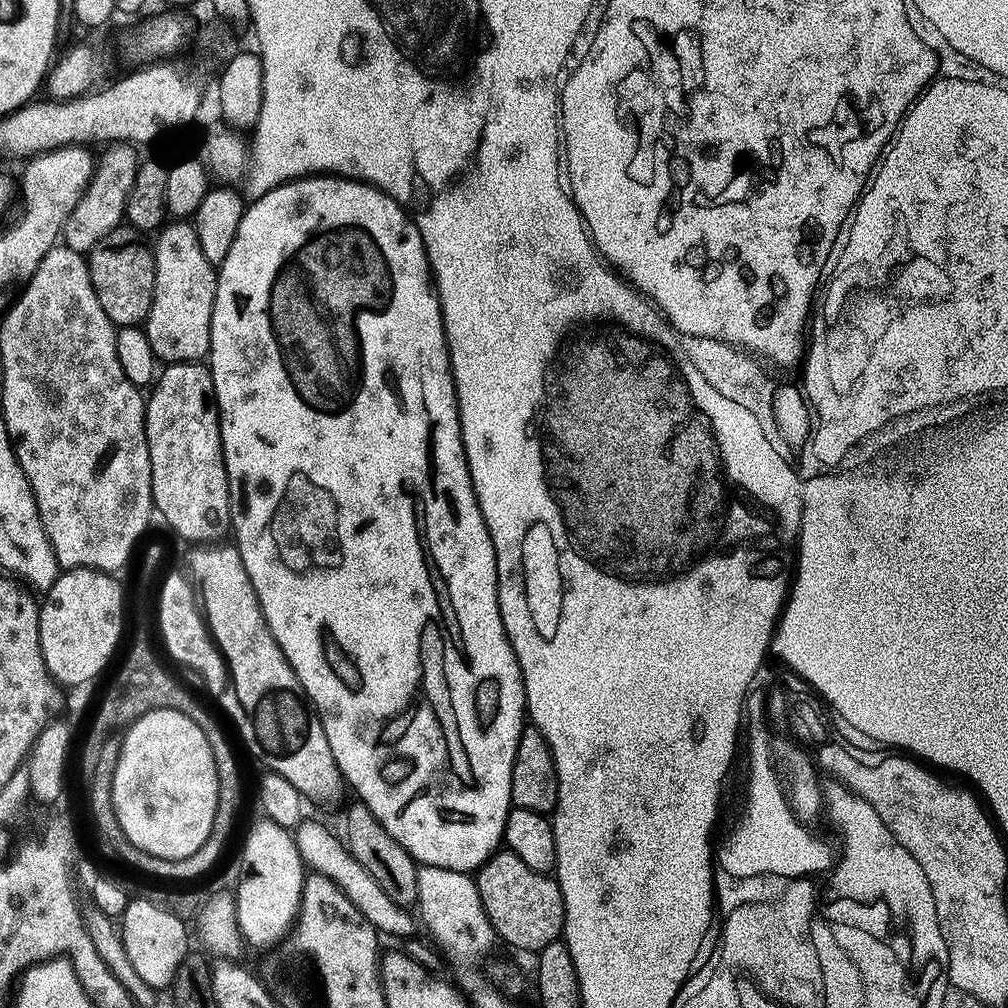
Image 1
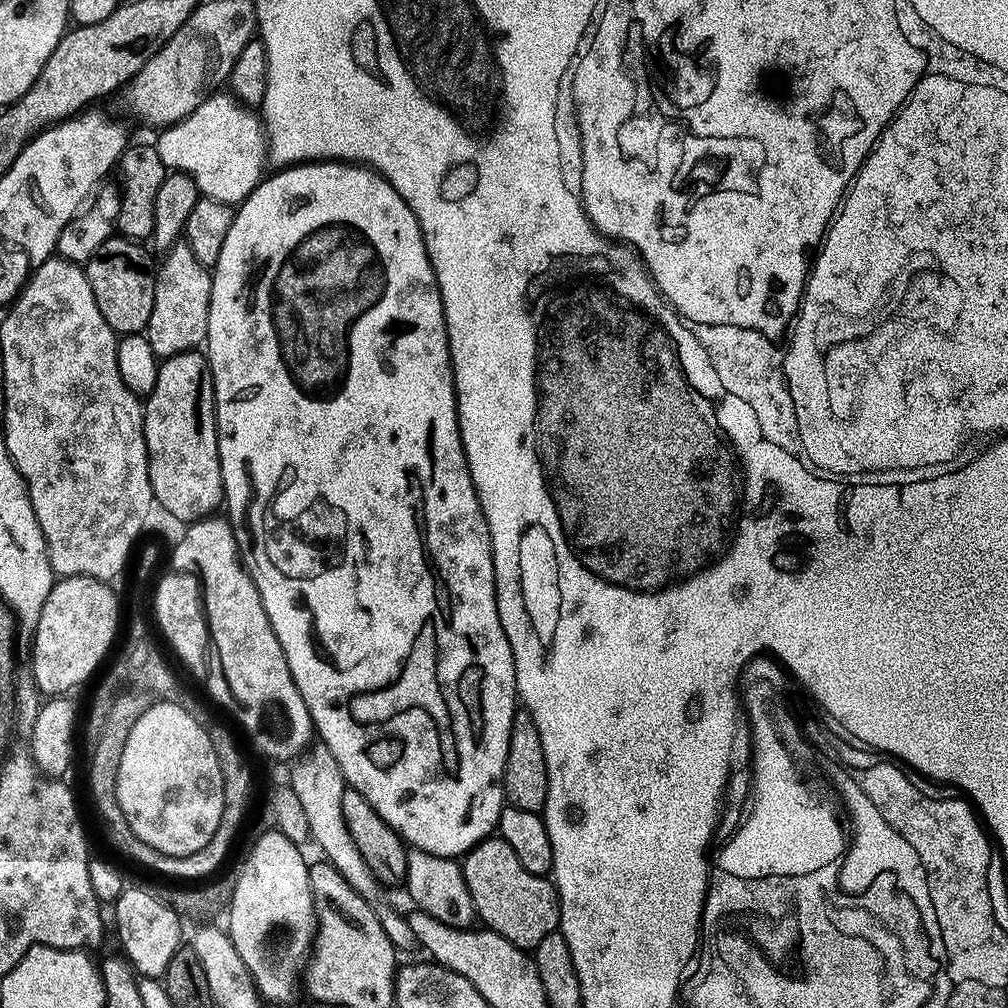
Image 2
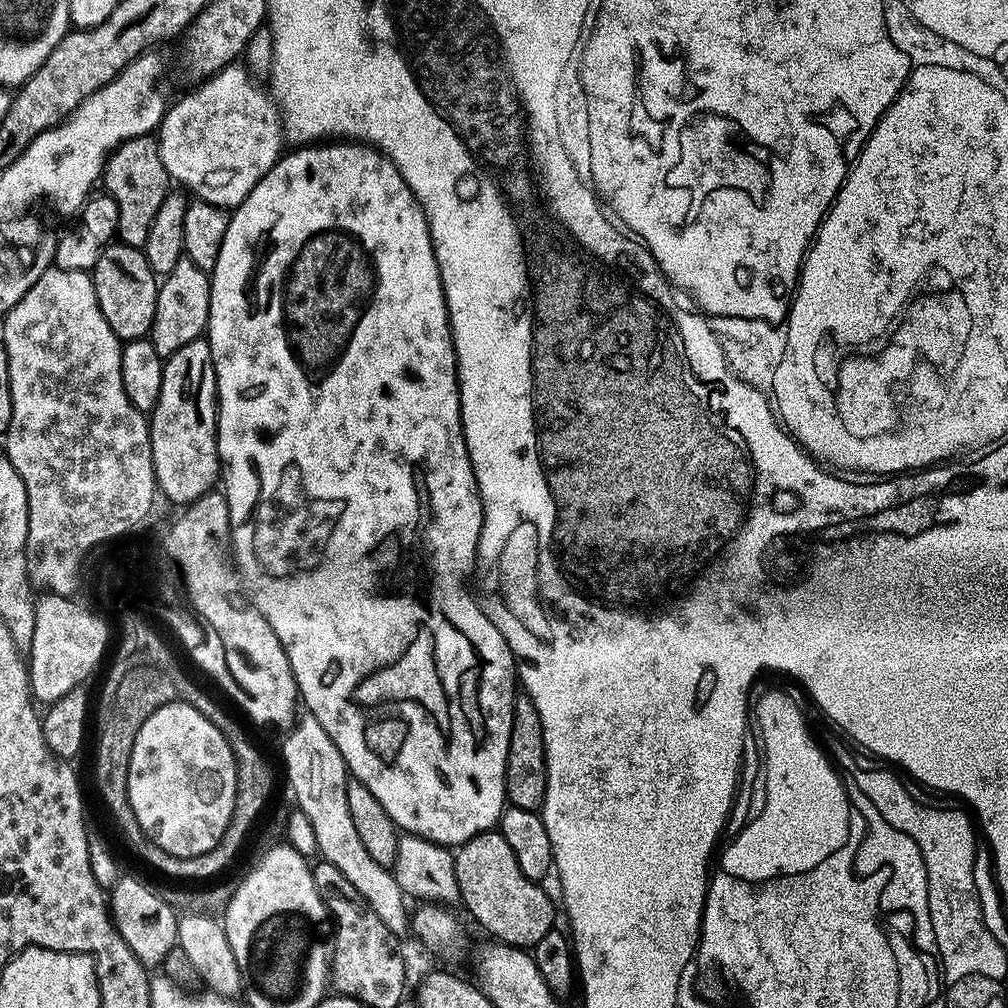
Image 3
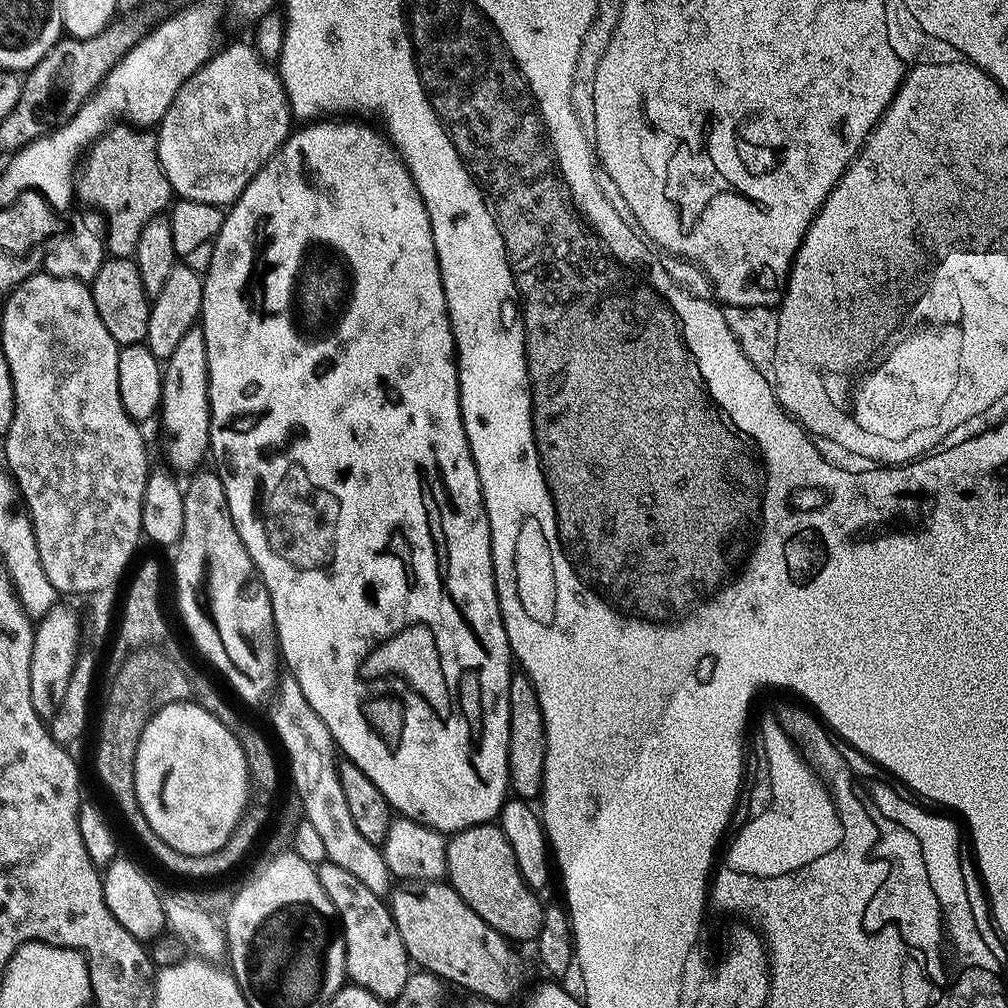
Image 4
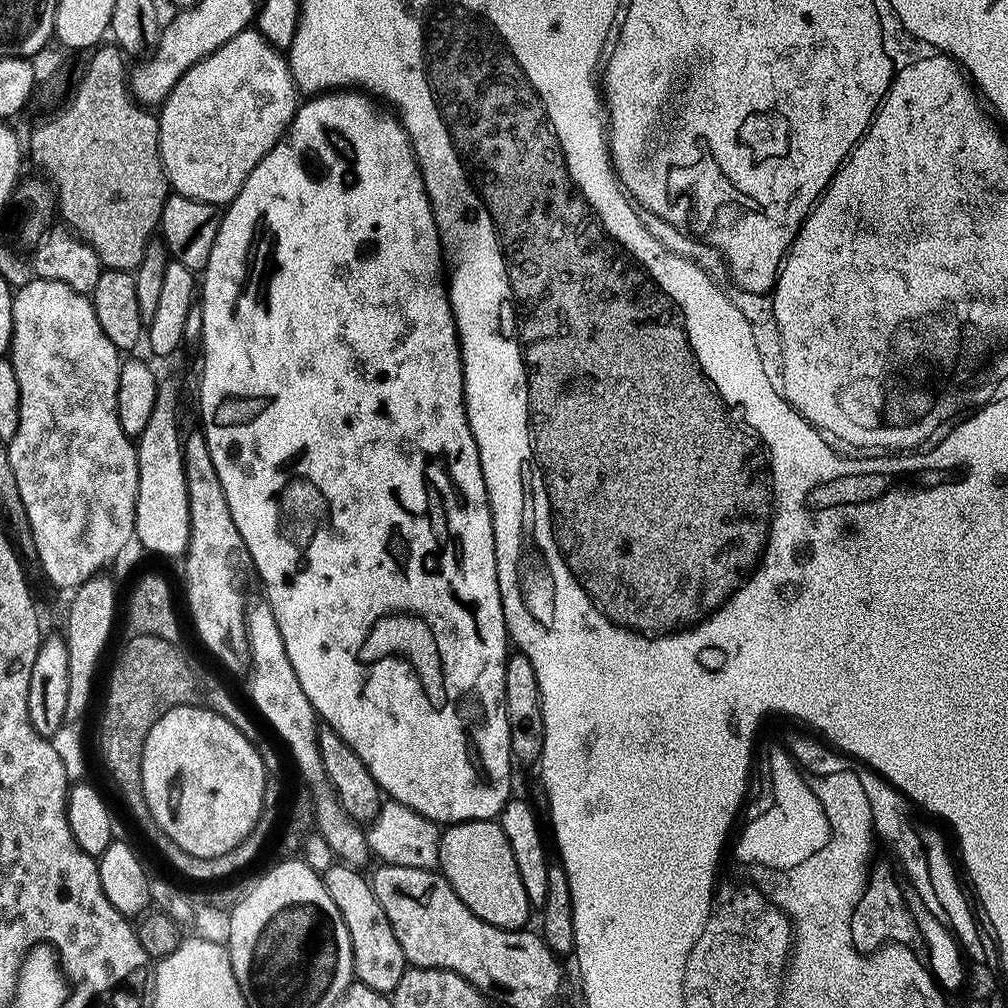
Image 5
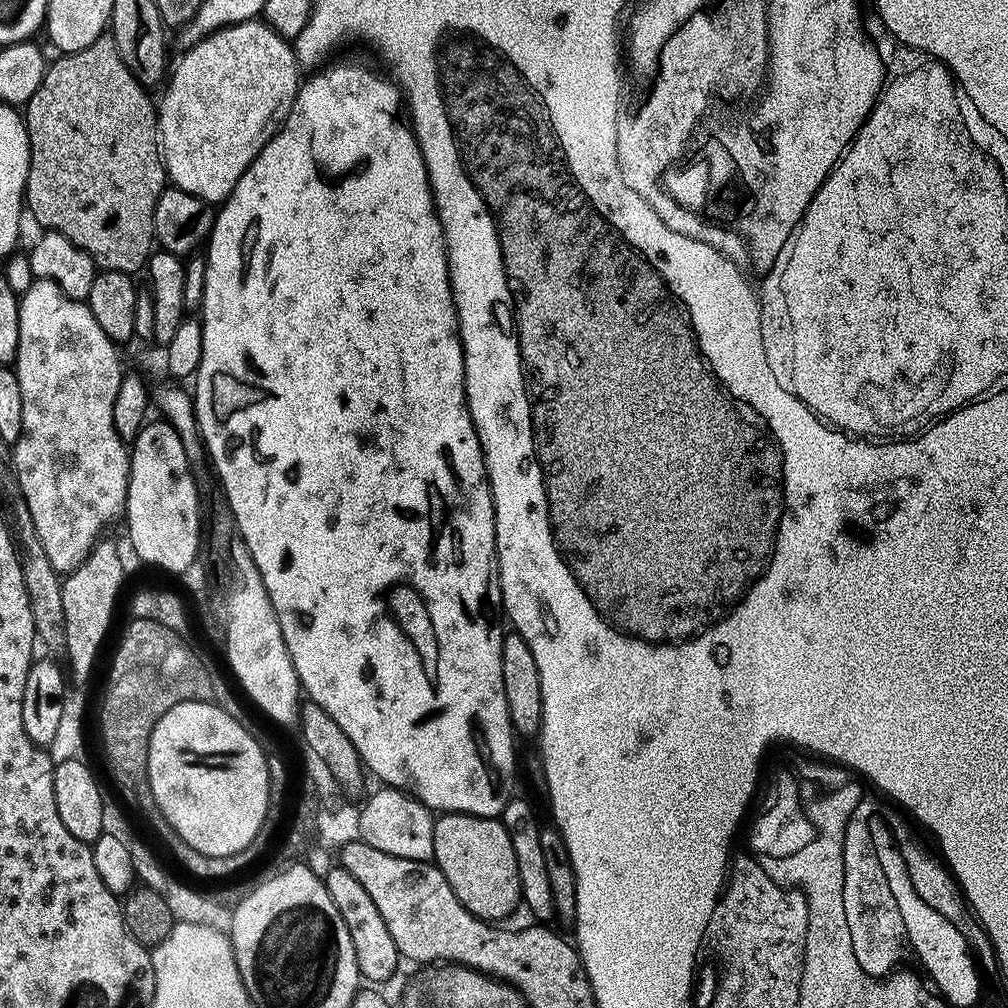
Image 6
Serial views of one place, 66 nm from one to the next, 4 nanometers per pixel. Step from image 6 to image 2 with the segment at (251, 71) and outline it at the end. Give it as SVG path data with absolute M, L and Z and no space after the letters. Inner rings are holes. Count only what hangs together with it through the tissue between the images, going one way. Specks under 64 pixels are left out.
M220 90L215 94L205 95L202 103L188 116L176 124L172 124L159 133L154 141L158 158L162 158L165 169L184 172L198 186L201 197L217 200L223 204L239 205L247 198L265 175L266 169L266 137L261 117L256 116L251 107L241 104L235 96Z

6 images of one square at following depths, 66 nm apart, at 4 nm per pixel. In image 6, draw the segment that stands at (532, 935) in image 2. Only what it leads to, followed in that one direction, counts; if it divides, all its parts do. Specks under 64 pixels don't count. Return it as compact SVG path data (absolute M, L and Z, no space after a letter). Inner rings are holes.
M446 812L434 819L434 854L435 866L446 876L450 888L454 890L462 906L480 920L504 922L516 907L520 908L521 891L518 863L511 845L506 826L500 818L491 816L467 816L465 812Z

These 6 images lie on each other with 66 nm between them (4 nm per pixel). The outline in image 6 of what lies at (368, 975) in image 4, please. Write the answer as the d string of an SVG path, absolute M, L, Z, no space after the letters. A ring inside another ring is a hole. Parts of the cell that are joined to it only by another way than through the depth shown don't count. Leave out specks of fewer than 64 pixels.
M333 866L323 878L326 890L334 906L338 906L338 914L342 914L342 922L346 922L346 930L350 930L350 942L354 942L354 958L358 958L361 977L368 980L388 980L402 964L398 946L390 936L389 927L382 918L381 911L350 871L341 866Z

